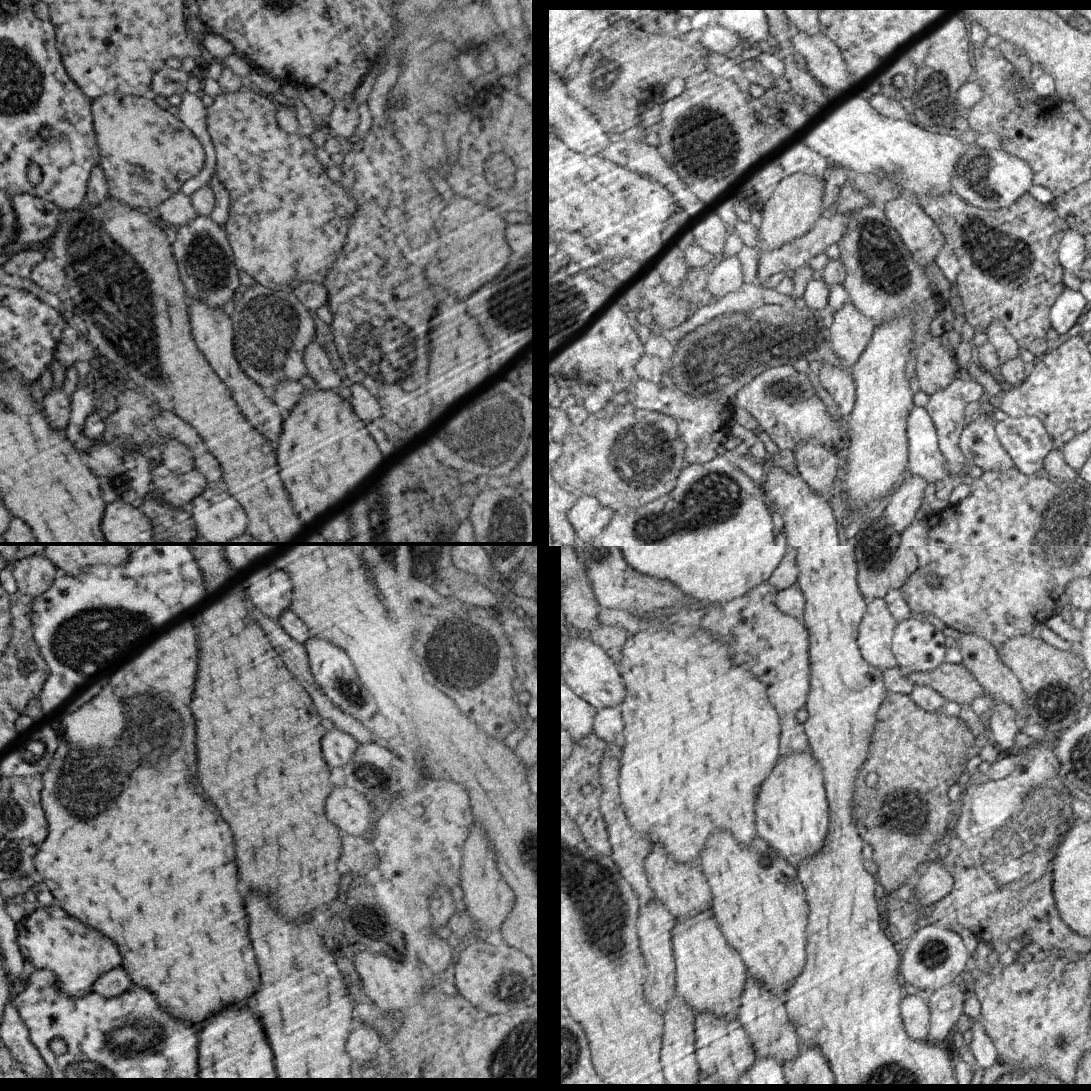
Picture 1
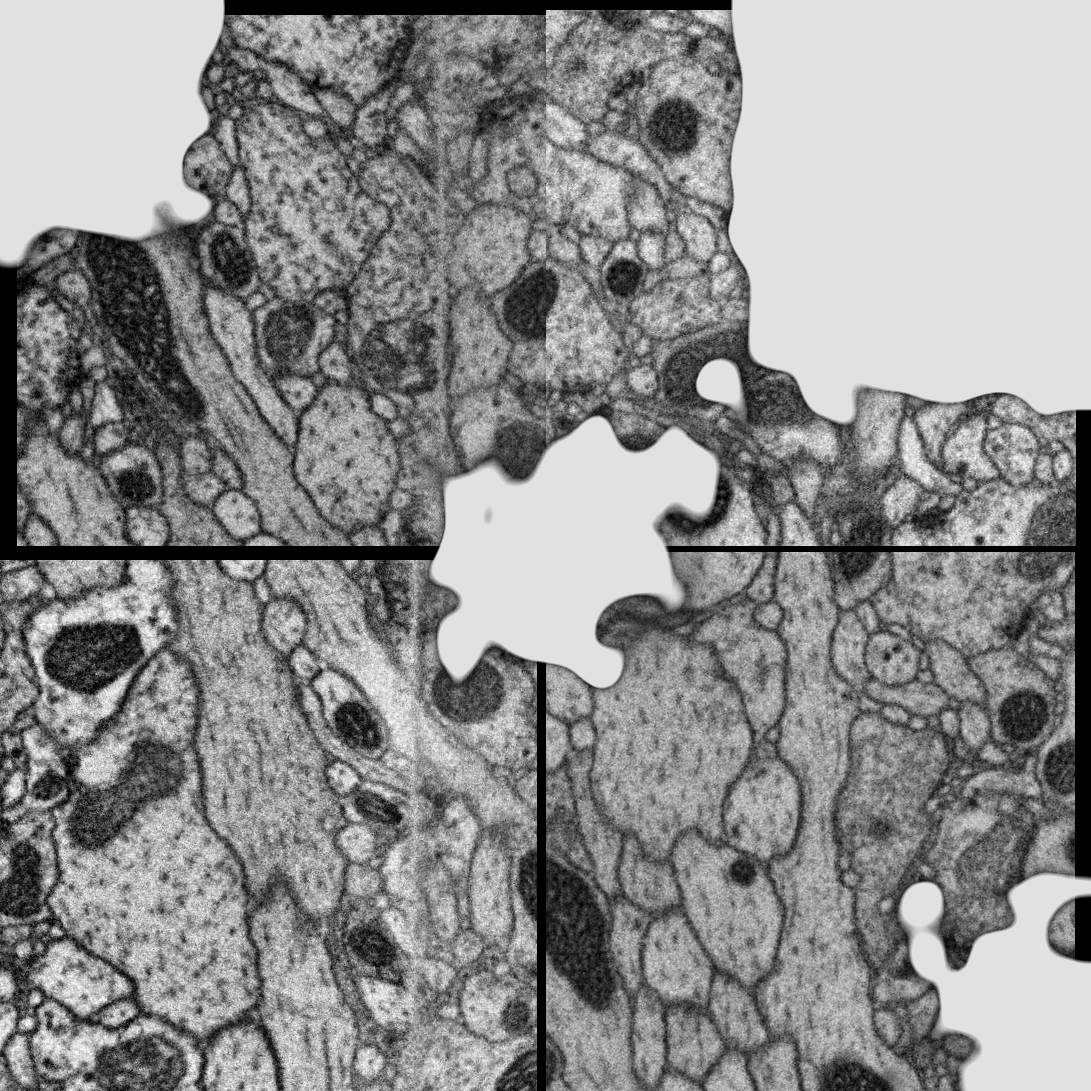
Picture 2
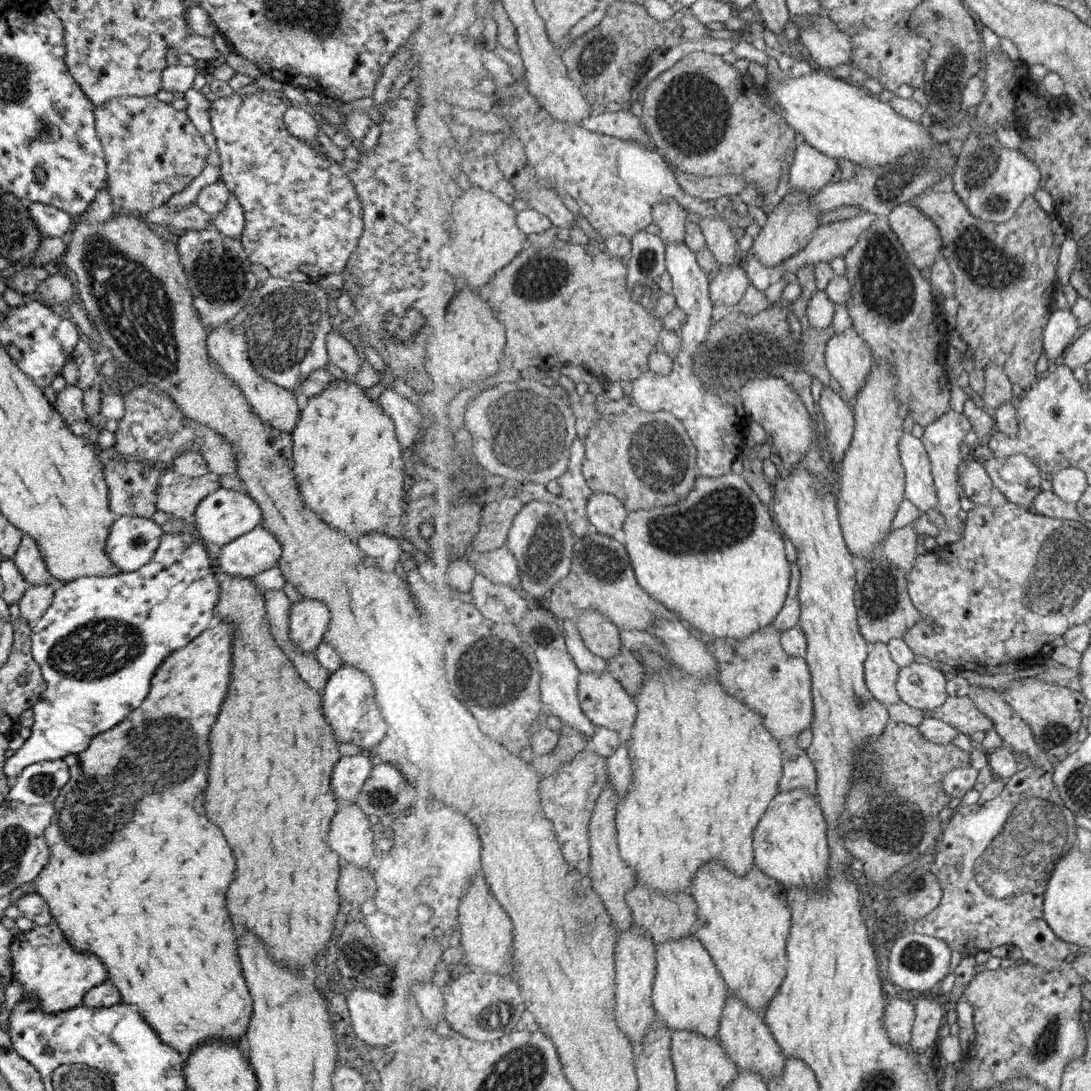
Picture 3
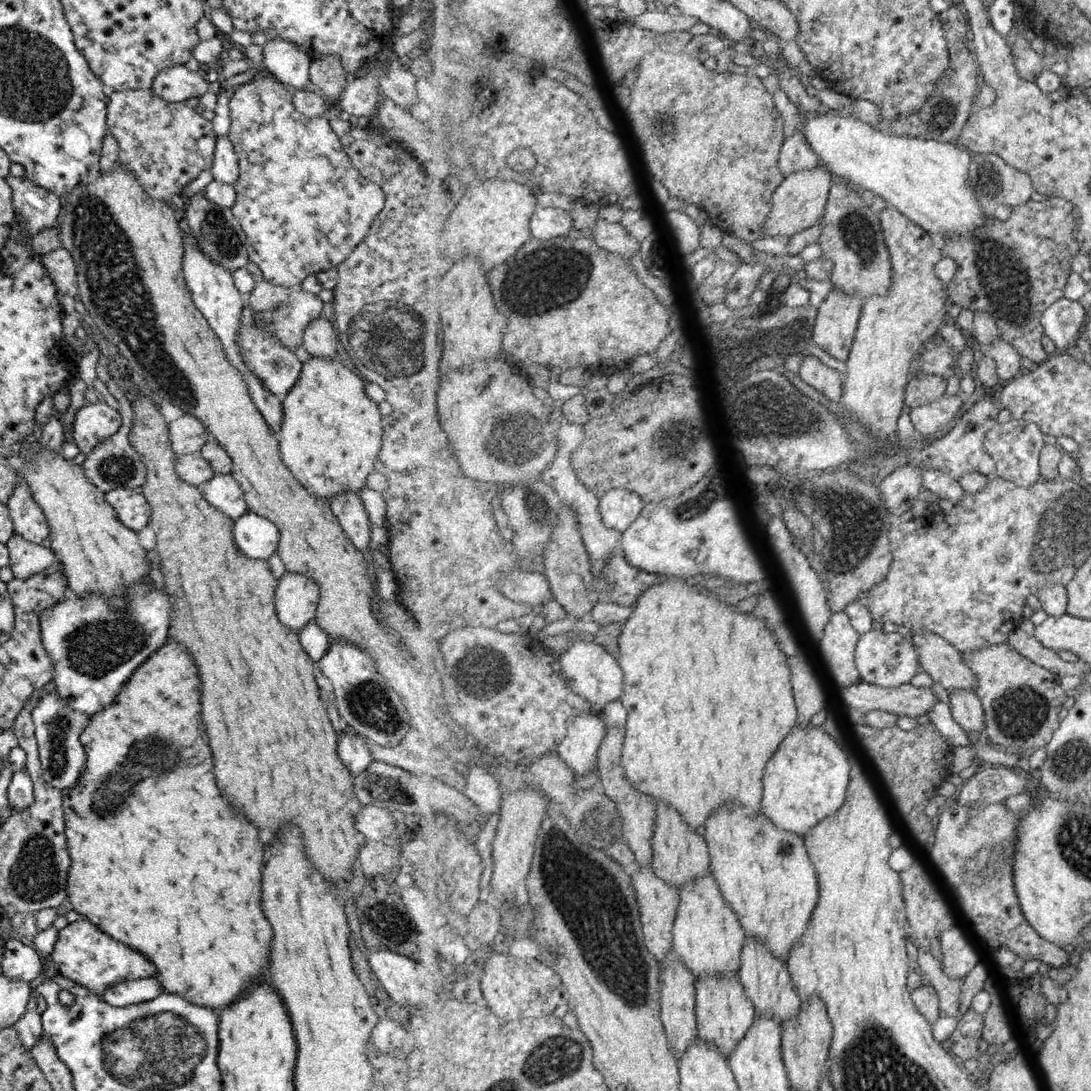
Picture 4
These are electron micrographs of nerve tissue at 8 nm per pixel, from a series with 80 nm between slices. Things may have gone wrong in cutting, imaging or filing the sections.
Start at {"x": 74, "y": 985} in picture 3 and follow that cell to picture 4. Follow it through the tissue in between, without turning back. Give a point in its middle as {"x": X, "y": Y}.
{"x": 81, "y": 953}

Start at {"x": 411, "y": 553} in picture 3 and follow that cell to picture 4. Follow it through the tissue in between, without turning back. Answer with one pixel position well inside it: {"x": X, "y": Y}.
{"x": 330, "y": 434}

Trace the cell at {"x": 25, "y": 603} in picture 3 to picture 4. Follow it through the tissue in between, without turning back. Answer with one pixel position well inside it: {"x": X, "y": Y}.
{"x": 26, "y": 560}

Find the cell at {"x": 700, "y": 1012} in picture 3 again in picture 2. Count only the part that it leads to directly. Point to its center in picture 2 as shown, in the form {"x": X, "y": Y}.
{"x": 676, "y": 964}

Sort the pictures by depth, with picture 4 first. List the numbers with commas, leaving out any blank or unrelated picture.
4, 2, 1, 3

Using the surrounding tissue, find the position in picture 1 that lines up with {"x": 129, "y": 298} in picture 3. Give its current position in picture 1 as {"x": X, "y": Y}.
{"x": 118, "y": 290}

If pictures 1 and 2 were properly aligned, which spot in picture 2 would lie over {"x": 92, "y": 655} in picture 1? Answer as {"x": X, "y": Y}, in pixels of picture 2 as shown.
{"x": 80, "y": 667}

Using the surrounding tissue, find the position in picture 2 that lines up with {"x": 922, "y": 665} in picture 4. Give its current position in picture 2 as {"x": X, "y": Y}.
{"x": 926, "y": 662}

